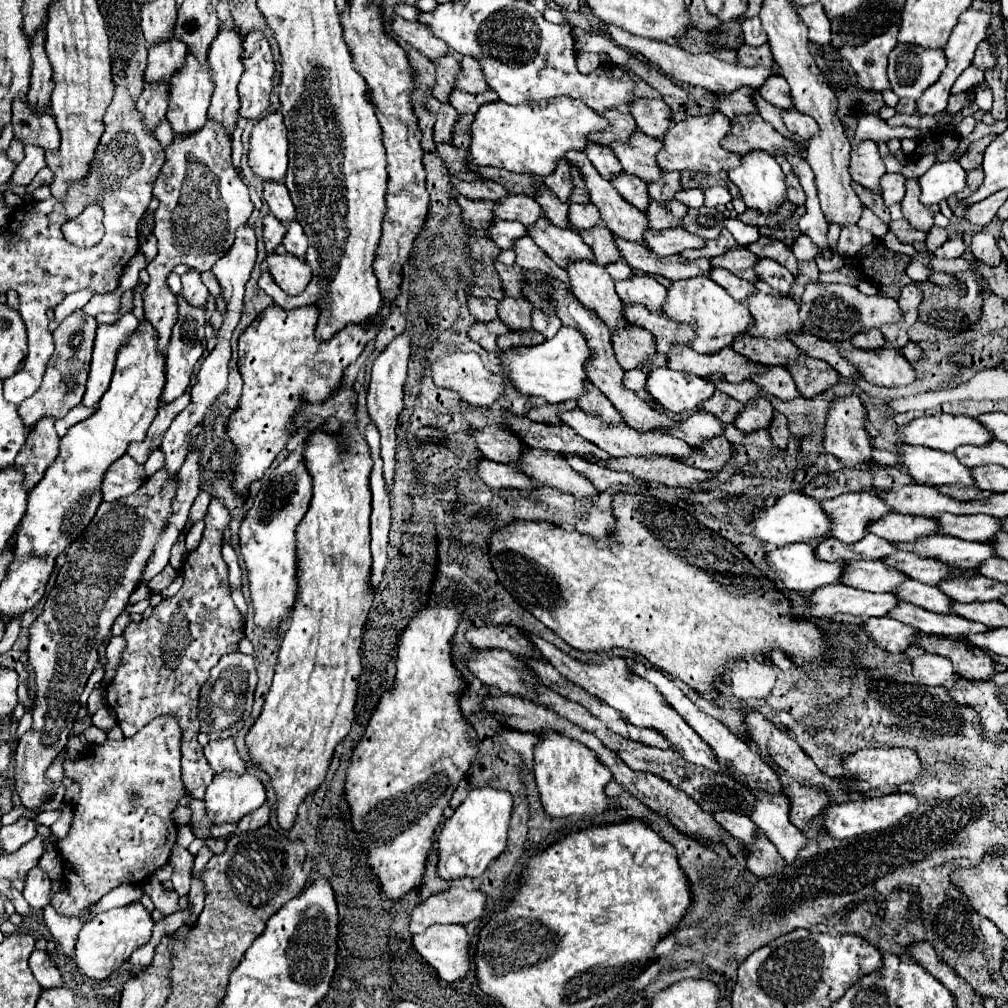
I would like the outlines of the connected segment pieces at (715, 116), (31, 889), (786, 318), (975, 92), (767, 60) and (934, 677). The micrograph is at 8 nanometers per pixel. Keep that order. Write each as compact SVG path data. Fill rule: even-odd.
M713 112L713 114L705 114L705 116L695 116L695 118L687 118L683 122L671 124L669 130L665 132L665 136L661 138L663 148L657 152L657 162L663 170L695 170L695 172L707 172L707 174L715 174L721 170L731 170L735 166L739 166L739 154L727 152L721 148L721 140L727 136L731 122L727 116L723 116L721 112Z
M37 866L29 872L23 888L23 898L31 904L35 910L43 910L51 900L51 880L49 876L39 870Z
M755 280L755 294L749 296L747 306L753 318L753 326L747 328L751 336L779 338L787 332L799 332L799 308L795 300L771 288L763 280Z
M971 88L971 90L967 90L967 96L971 98L971 102L975 102L983 112L989 112L991 110L991 90L989 88L985 88L985 90L981 90L981 88Z
M741 46L737 50L737 62L743 66L773 66L773 56L769 46L759 46L759 48L751 48L751 46Z
M921 654L911 660L913 676L919 684L925 686L945 686L947 682L955 680L955 672L951 668L951 662L939 654Z

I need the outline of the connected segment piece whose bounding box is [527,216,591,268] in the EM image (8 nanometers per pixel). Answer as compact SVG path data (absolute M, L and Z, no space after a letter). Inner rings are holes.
M541 216L529 230L527 234L533 238L533 242L551 258L555 260L561 268L567 266L567 260L581 260L581 258L591 258L591 248L583 242L583 238L571 230L571 228L559 228L551 224L545 216Z

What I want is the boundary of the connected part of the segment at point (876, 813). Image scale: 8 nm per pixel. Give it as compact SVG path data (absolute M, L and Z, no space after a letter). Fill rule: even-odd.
M895 792L889 796L879 796L879 798L867 798L867 800L847 800L843 804L829 804L825 808L823 816L821 816L823 818L821 826L825 828L825 832L831 838L837 838L837 840L853 838L853 836L861 836L867 832L889 828L893 822L911 814L917 806L919 806L919 800L915 800L915 796L903 794L903 792Z

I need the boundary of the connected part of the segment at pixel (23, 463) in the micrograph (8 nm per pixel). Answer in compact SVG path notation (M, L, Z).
M41 420L35 426L35 432L29 432L25 446L21 448L19 456L15 458L15 468L19 468L25 474L23 486L27 490L37 486L47 466L57 458L59 436L53 424L55 420Z

